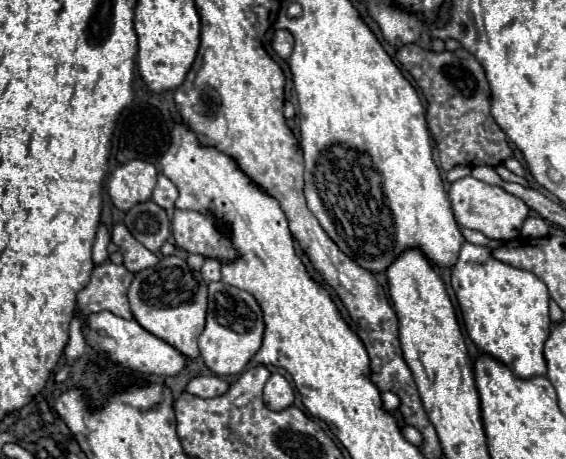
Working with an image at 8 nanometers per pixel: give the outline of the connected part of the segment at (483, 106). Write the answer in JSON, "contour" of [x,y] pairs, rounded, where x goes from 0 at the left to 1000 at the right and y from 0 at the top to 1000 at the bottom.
{"contour":[[[739,96],[710,100],[700,118],[707,139],[721,148],[749,214],[756,222],[753,266],[777,336],[777,362],[795,370],[809,357],[820,362],[880,362],[908,344],[894,292],[866,248],[866,187],[852,139],[820,105],[806,113],[746,109]]]}

